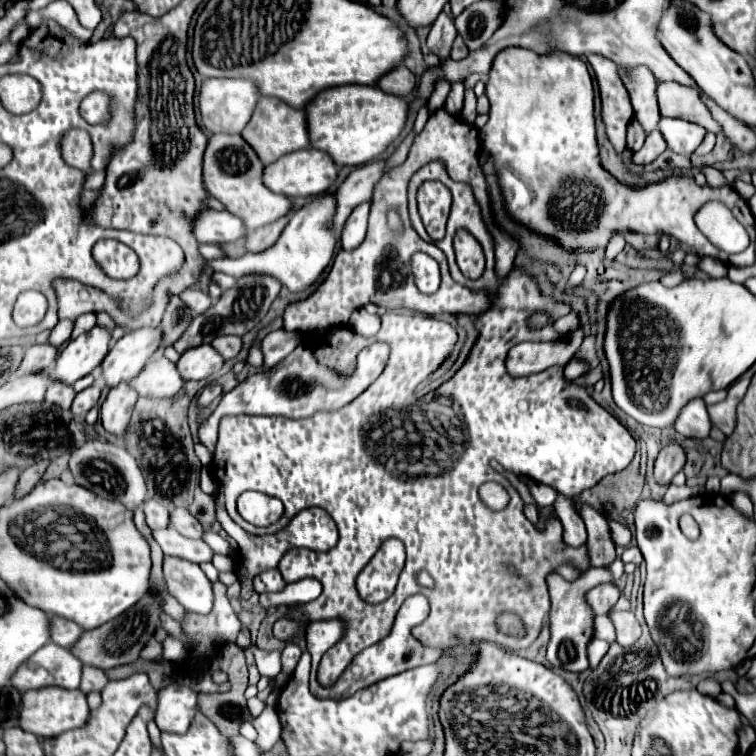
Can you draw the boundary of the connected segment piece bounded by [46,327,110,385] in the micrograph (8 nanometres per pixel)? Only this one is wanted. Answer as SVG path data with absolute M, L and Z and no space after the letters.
M94 327L92 331L70 341L60 351L54 367L46 373L48 379L74 385L80 377L88 375L94 367L102 363L104 355L108 353L108 345L110 345L110 331Z

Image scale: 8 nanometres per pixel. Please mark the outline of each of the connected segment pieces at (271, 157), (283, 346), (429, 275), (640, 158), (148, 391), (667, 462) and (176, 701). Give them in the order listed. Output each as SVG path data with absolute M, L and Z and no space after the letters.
M260 97L252 119L242 131L242 137L252 145L264 165L278 161L282 155L308 147L308 121L304 109L294 109L276 97Z
M276 331L276 333L268 333L262 339L260 345L264 357L266 367L274 367L278 365L288 353L292 353L292 341L290 341L290 333L288 331Z
M423 252L415 253L410 259L410 273L422 293L438 291L441 282L440 269L438 263L429 255Z
M652 131L652 133L646 137L644 147L642 147L638 153L634 153L634 163L638 163L638 165L652 163L664 149L666 149L666 143L662 141L662 135L660 135L658 131Z
M160 357L150 361L130 385L140 397L174 397L184 387L184 379L180 377L176 363Z
M668 445L660 451L656 463L654 463L654 479L660 485L670 485L672 477L684 467L686 455L678 445Z
M164 687L158 691L156 725L170 733L186 733L194 715L200 711L198 697L188 687Z

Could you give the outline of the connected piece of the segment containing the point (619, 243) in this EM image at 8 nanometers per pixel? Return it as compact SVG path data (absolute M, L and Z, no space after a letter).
M614 235L614 237L612 237L612 241L608 243L606 259L610 259L610 261L612 261L612 259L614 259L622 249L624 249L624 245L626 245L626 243L624 243L624 235Z

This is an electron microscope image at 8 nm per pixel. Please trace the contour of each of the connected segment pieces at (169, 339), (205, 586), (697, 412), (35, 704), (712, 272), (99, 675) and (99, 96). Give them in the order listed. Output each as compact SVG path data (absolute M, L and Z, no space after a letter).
M172 297L166 311L164 311L162 323L160 323L162 341L166 345L174 345L174 341L178 341L180 335L188 329L190 321L192 321L190 307L180 297Z
M166 557L164 579L168 593L176 597L186 611L198 615L208 615L212 611L214 607L212 583L198 565L182 561L178 557Z
M692 399L674 423L674 429L684 437L706 437L710 433L710 427L710 417L702 399Z
M36 689L36 691L26 691L22 695L22 717L20 717L20 727L36 737L58 737L64 731L84 727L88 723L90 709L86 703L86 695L76 689L76 691L66 691L66 689Z
M702 257L700 263L698 263L698 269L702 269L704 273L708 273L710 277L726 277L726 265L718 259L712 259L712 257Z
M84 667L82 675L84 675L82 677L82 691L86 695L92 693L92 691L102 693L102 689L106 687L106 683L110 681L102 669L94 669L94 667Z
M90 93L80 104L80 114L90 125L108 125L112 119L110 97L106 93Z

